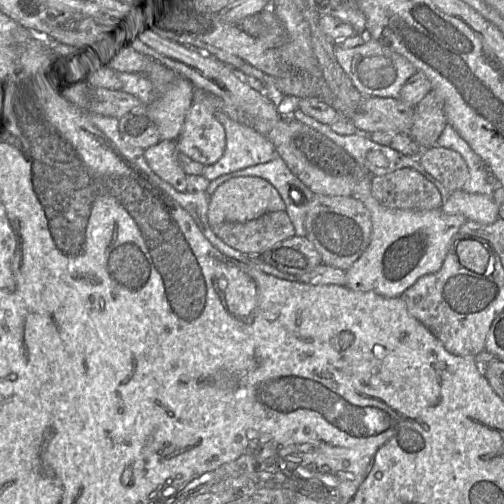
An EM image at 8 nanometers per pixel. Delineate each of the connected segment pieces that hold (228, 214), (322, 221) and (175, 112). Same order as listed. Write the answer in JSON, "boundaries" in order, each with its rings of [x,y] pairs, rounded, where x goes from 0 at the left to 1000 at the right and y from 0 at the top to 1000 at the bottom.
{"boundaries":[[[[510,349],[468,351],[440,363],[417,389],[413,440],[417,450],[442,440],[488,440],[544,419],[567,419],[567,407],[536,361]]],[[[623,385],[605,427],[607,470],[623,484],[639,522],[687,538],[732,486],[738,460],[730,415],[700,389]]],[[[317,125],[302,131],[292,153],[310,177],[308,196],[290,210],[294,226],[313,254],[319,280],[349,280],[383,204],[387,173]]]]}

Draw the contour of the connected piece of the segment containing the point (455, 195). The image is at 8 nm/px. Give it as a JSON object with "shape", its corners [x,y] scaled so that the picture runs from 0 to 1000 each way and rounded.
{"shape":[[[921,377],[895,381],[883,397],[877,397],[873,413],[887,425],[913,425],[927,438],[960,446],[976,444],[990,433],[978,389],[937,385]]]}

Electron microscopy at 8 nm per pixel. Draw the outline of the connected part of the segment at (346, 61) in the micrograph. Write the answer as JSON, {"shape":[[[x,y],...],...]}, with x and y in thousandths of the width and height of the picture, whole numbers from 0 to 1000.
{"shape":[[[732,69],[726,83],[696,95],[663,89],[663,109],[681,141],[722,192],[790,194],[798,171],[825,141],[802,111]]]}

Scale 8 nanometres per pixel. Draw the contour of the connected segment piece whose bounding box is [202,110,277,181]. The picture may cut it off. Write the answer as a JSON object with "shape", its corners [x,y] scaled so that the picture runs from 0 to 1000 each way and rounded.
{"shape":[[[438,218],[429,220],[427,230],[444,250],[448,292],[442,310],[429,323],[405,331],[401,349],[415,359],[528,323],[550,308],[544,288],[498,250],[462,238]]]}

